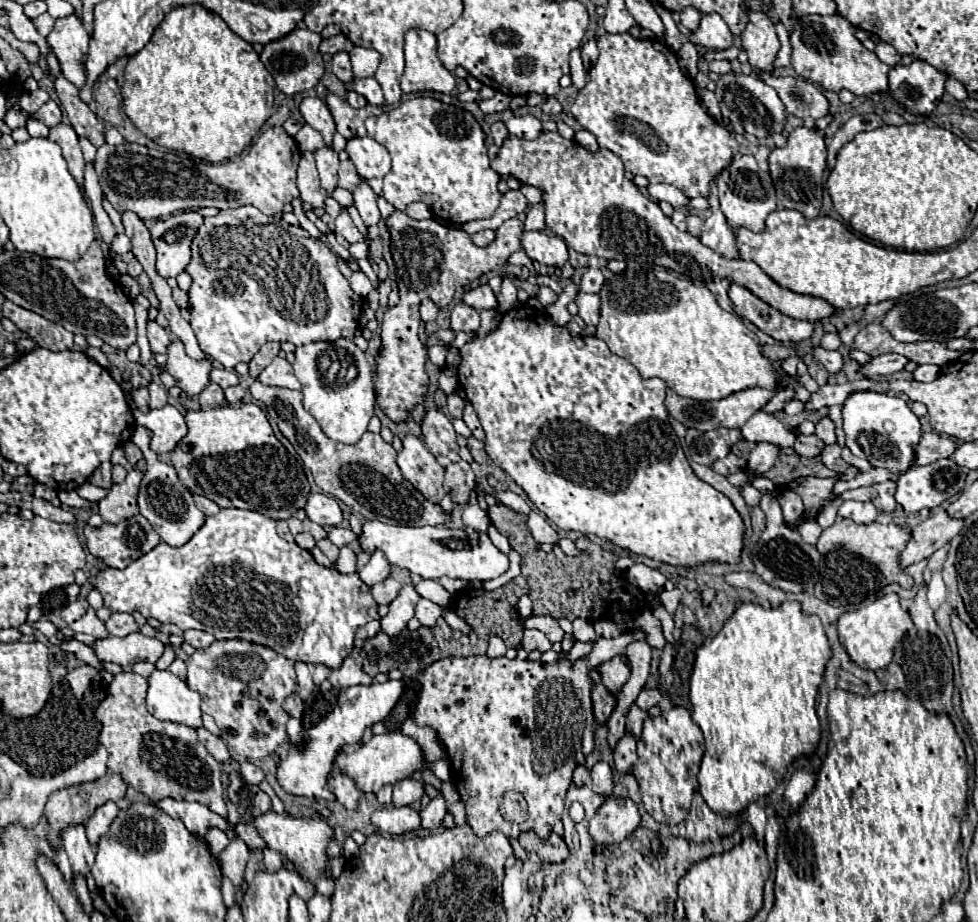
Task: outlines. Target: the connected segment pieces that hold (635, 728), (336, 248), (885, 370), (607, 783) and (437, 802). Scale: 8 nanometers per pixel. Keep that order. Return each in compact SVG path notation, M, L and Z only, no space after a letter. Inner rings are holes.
M633 704L631 710L629 710L629 714L627 714L627 732L631 732L635 738L639 738L641 730L643 730L643 722L647 718L649 718L649 714Z
M331 232L331 234L327 234L326 238L331 245L332 247L331 249L333 252L335 252L336 254L338 254L347 261L352 262L353 260L355 260L353 257L351 257L349 251L337 242L333 232Z
M883 354L883 356L871 358L867 364L861 364L857 372L859 372L863 378L877 380L877 378L883 378L883 376L889 376L889 374L895 374L895 372L903 370L905 364L907 364L907 358L905 358L905 356Z
M597 762L597 764L591 768L593 792L613 792L614 783L611 774L613 774L613 770L609 768L609 764Z
M439 796L439 798L433 798L419 814L421 814L421 826L423 826L423 828L427 828L427 830L437 828L437 826L443 822L445 814L447 814L445 800L443 800L441 796Z

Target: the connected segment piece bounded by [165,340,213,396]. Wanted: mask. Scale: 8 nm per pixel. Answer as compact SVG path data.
M173 340L167 348L167 362L165 370L175 378L177 386L189 394L199 394L209 384L209 372L211 372L209 360L195 360L189 358L185 352L185 344L181 340Z

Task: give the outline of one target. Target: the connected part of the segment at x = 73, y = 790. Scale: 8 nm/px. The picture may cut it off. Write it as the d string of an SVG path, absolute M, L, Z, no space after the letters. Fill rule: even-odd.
M107 772L105 776L93 780L93 782L83 782L83 784L75 784L75 786L69 786L69 788L63 788L63 790L57 790L49 796L49 802L45 806L45 818L47 818L47 824L49 824L49 840L53 844L59 842L59 834L61 834L61 828L69 826L69 824L85 824L85 820L101 806L105 804L107 800L113 800L113 802L119 802L121 798L125 798L125 792L127 792L129 784L115 772Z

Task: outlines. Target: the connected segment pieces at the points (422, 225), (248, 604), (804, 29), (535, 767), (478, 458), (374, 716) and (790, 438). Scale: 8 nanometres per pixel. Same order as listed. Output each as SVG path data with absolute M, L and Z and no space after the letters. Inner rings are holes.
M397 210L387 218L387 226L391 228L391 252L397 264L399 278L399 294L401 302L387 310L381 322L381 338L383 350L377 356L377 404L393 422L409 420L409 410L421 402L427 392L427 374L425 374L425 356L427 346L417 338L419 328L419 304L423 298L431 298L439 308L447 306L457 290L457 286L465 286L467 282L479 278L487 272L497 272L505 266L507 258L521 248L519 236L523 232L523 222L519 218L511 218L497 228L497 238L491 246L479 248L469 240L469 234L463 230L453 230L437 220L413 220L405 212Z
M223 508L219 514L209 516L187 544L173 548L161 542L123 570L99 570L95 588L113 612L131 614L137 610L145 618L155 618L161 624L177 624L181 630L197 628L213 634L217 640L239 638L265 644L291 660L339 668L353 650L355 630L371 620L379 620L377 602L357 574L347 576L335 568L319 566L311 552L285 542L277 534L275 524L273 518L253 510Z
M841 14L809 16L809 24L799 22L791 32L791 48L791 64L795 72L829 92L839 92L841 88L853 92L855 96L887 92L889 66L853 36L853 24Z
M633 630L633 632L625 632L621 634L619 638L599 638L595 642L595 648L591 654L587 656L581 656L579 660L569 660L565 652L555 652L555 650L547 650L543 652L543 656L539 660L519 660L519 658L491 658L487 654L481 654L481 656L467 656L467 658L445 658L445 660L439 660L439 662L433 662L421 676L421 694L419 694L419 702L415 706L415 712L413 712L413 720L417 726L429 726L435 730L437 734L437 740L441 742L445 754L449 756L449 762L451 762L451 778L453 778L453 784L457 786L457 792L467 808L467 820L469 820L469 826L473 828L473 832L477 836L487 836L495 830L503 832L505 836L519 836L521 832L525 830L535 830L539 836L549 836L551 830L553 830L553 824L561 818L563 810L565 810L565 796L567 796L567 790L569 786L573 784L573 770L579 766L579 764L585 764L585 756L593 752L593 746L595 746L595 728L597 728L597 722L595 722L595 716L593 716L593 702L591 702L591 670L597 668L599 664L615 658L617 654L623 654L627 644L637 640L637 638L643 638L643 632L639 630ZM507 790L515 790L515 792L521 792L525 802L529 804L529 816L523 824L513 824L513 822L507 822L501 812L499 812L499 804L501 804L501 798Z
M469 438L467 440L467 448L469 448L469 452L471 452L471 456L473 456L473 460L477 462L477 464L485 464L487 462L487 452L485 452L485 444L481 442L481 440L477 440L477 438Z
M387 680L383 684L373 682L369 686L351 686L343 690L337 696L337 710L331 715L313 726L305 736L305 748L299 752L297 748L289 748L289 754L281 758L281 764L277 768L279 784L289 792L297 796L315 796L323 800L335 800L335 796L325 788L327 778L333 774L333 758L341 750L343 744L355 744L363 738L365 728L373 726L375 722L383 720L393 706L397 704L401 692L403 692L403 680Z
M765 410L755 412L747 424L741 428L743 440L749 442L769 442L775 446L793 446L795 442L795 432L789 430L779 418L775 418L773 414L767 414Z

